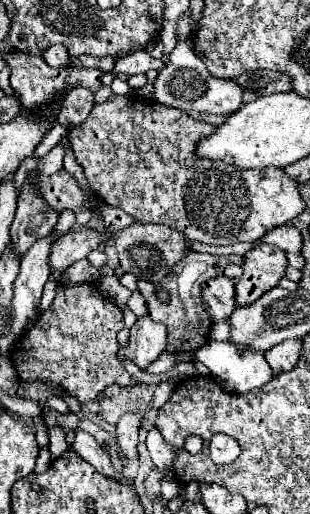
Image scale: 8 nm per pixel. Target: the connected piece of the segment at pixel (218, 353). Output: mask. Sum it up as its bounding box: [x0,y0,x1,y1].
[195,341,273,393]

